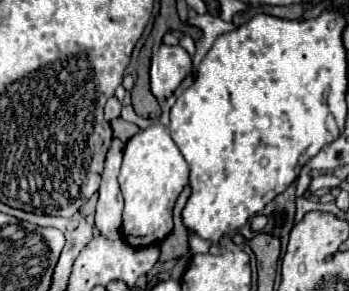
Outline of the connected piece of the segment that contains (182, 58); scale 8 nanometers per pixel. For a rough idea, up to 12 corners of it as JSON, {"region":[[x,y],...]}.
{"region":[[181,46],[152,56],[150,88],[169,98],[191,70]]}

